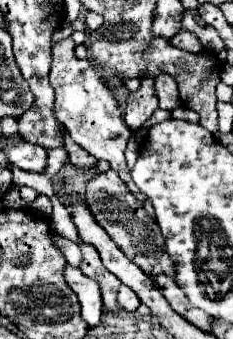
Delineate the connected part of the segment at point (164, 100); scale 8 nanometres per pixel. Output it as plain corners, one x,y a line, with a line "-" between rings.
164,73
164,75
158,75
158,77
154,79
154,89
156,89
156,95
158,95
158,105
160,105
162,109
172,111
172,109
180,107
178,87
176,87
176,83
172,81
170,75
166,75
166,73

